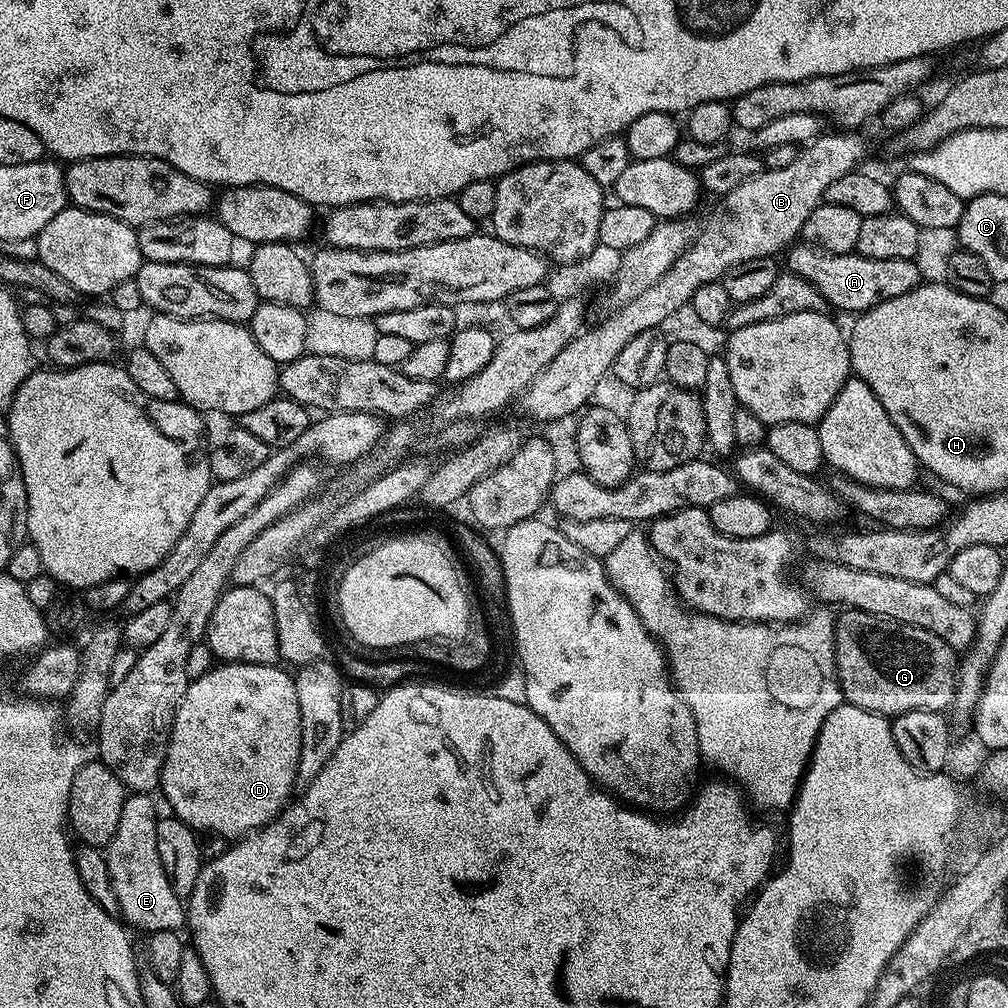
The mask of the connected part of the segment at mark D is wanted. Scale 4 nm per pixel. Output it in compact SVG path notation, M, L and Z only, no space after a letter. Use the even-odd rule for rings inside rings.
M224 662L212 666L189 683L168 736L168 749L158 785L172 807L169 808L171 815L185 820L201 833L217 832L220 836L243 838L284 811L296 784L300 715L296 681L283 670L276 664Z

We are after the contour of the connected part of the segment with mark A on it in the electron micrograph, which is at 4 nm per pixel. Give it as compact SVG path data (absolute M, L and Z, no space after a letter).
M807 242L797 243L787 253L787 256L787 267L791 271L797 272L799 276L810 281L827 303L829 300L834 307L841 308L844 312L852 312L851 314L868 312L874 306L881 304L883 300L898 298L902 294L914 290L922 282L919 263L906 258L875 260L856 252L847 252L839 256L822 252Z

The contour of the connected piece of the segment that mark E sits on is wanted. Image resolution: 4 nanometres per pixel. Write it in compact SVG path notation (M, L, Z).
M132 794L125 799L118 830L114 830L104 852L106 866L110 868L110 886L114 886L114 895L118 897L119 919L129 929L137 928L145 934L162 930L175 932L186 924L185 905L181 896L174 894L166 878L166 870L158 858L158 811L152 798L148 794Z

